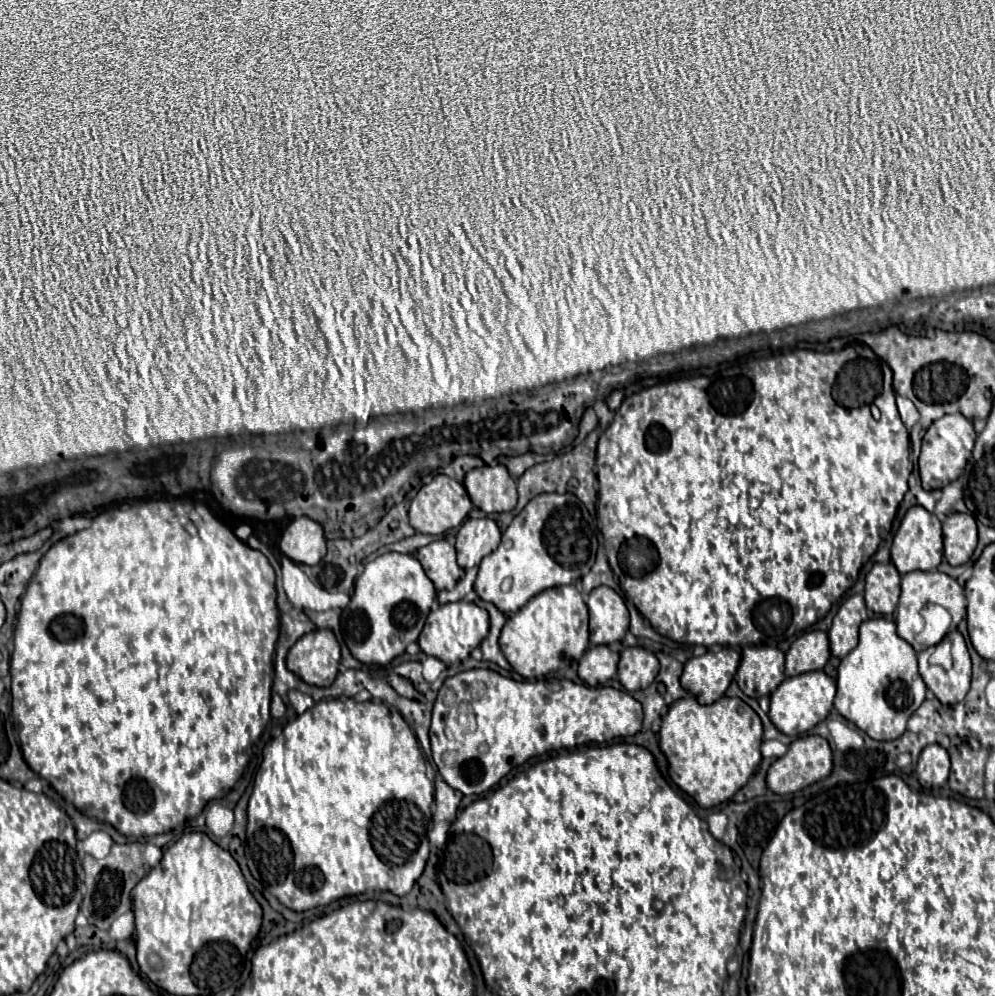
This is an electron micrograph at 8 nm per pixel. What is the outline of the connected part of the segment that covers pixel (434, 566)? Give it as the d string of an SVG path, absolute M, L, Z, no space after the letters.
M435 540L415 552L417 560L421 562L427 576L433 580L437 590L453 590L461 568L455 560L455 548L447 540Z

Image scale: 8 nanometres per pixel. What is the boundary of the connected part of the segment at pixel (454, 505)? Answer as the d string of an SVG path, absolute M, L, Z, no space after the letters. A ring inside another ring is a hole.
M437 474L429 484L425 484L411 502L409 508L409 522L421 534L445 534L451 528L459 528L467 514L471 512L473 504L462 482L458 482L445 474Z

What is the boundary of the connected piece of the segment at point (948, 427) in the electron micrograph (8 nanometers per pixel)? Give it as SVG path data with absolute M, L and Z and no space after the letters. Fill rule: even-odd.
M945 414L943 418L935 420L923 436L923 448L921 448L921 456L919 456L919 474L921 474L923 488L935 490L935 488L943 488L943 486L951 484L953 480L957 480L961 476L967 460L971 458L973 442L975 442L973 424L971 424L971 420L963 418L963 414Z

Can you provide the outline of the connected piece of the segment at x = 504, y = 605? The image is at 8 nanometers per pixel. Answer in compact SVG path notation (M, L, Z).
M557 492L539 494L513 518L513 522L501 536L499 548L481 560L477 580L475 580L475 592L479 594L481 600L495 604L503 614L517 612L541 590L557 588L563 584L575 584L577 578L585 576L591 570L595 562L595 552L597 552L597 538L591 532L589 524L585 530L581 502L577 500L577 496L569 492L567 494L557 494Z

